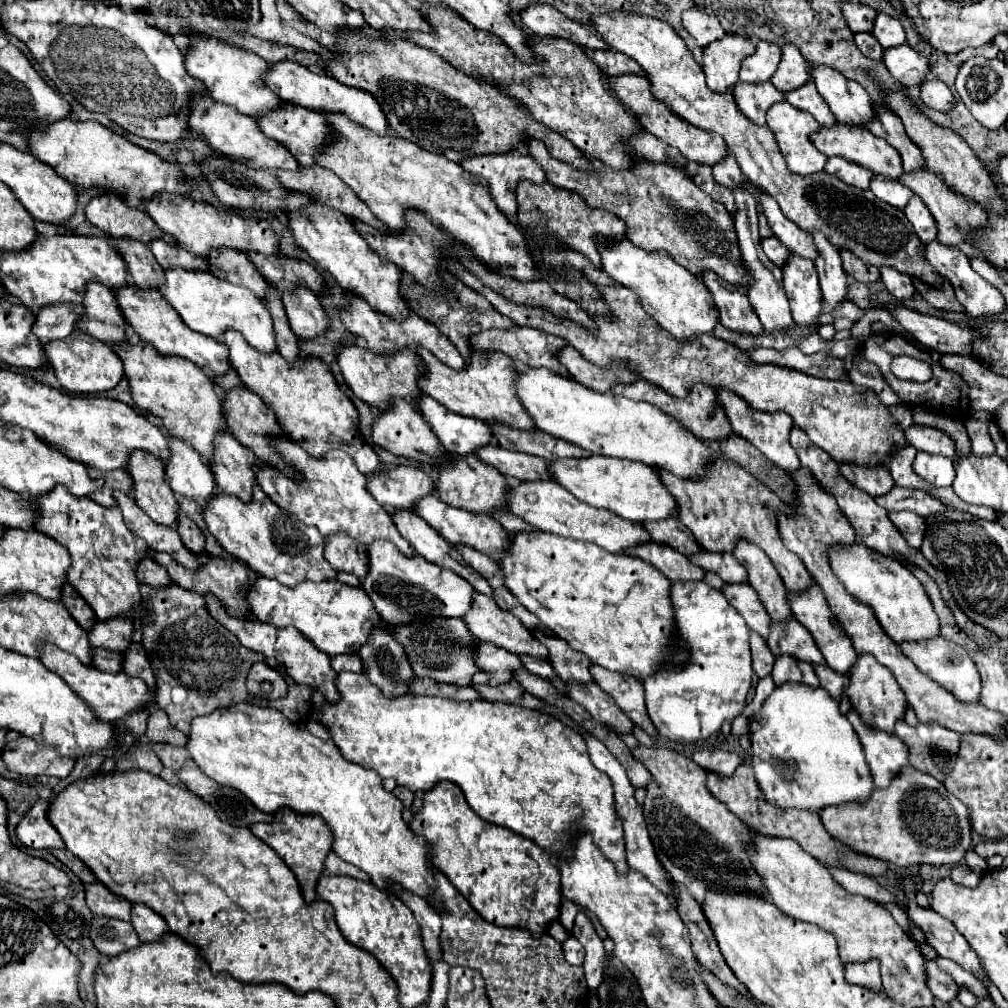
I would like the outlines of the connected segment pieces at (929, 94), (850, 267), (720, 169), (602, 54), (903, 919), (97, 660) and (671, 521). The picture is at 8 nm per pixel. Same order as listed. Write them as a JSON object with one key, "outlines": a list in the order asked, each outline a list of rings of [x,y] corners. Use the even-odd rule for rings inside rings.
{"outlines":[[[[925,80],[919,86],[919,98],[925,106],[935,108],[939,112],[949,112],[951,108],[955,108],[955,98],[949,90],[949,86],[941,80]]],[[[853,258],[851,264],[847,264],[847,266],[843,266],[843,268],[845,268],[845,272],[847,272],[851,278],[855,278],[855,280],[859,280],[859,282],[875,282],[875,280],[879,280],[879,276],[881,276],[877,266],[869,266],[869,264],[861,262],[859,258]]],[[[727,154],[721,162],[717,162],[717,166],[713,166],[713,178],[715,178],[715,182],[719,182],[721,186],[727,186],[727,188],[735,188],[747,180],[741,174],[741,168],[737,166],[737,160],[731,154]]],[[[585,50],[587,56],[599,66],[599,70],[607,76],[621,76],[621,74],[639,74],[643,76],[641,66],[633,62],[633,58],[615,52],[615,50]]],[[[892,903],[882,904],[894,917],[895,921],[909,934],[908,915],[900,906]]],[[[93,648],[93,666],[103,670],[103,672],[121,672],[123,666],[121,666],[123,658],[121,654],[117,652],[111,652],[111,650],[97,650]]],[[[677,516],[657,520],[657,522],[643,522],[643,526],[645,526],[645,530],[649,530],[649,534],[655,542],[665,542],[685,556],[691,556],[701,550],[701,546],[693,538],[693,534],[689,534],[689,530],[685,530],[685,526],[681,526]]]]}

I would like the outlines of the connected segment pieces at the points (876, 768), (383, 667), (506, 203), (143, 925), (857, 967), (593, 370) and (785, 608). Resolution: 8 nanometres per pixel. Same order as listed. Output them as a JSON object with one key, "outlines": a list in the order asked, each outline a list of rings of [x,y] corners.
{"outlines":[[[[853,706],[847,712],[847,720],[853,724],[861,740],[861,746],[873,776],[873,784],[877,788],[887,788],[889,782],[905,766],[909,766],[907,746],[895,734],[881,734],[881,730],[869,730],[869,726],[865,726],[861,718],[857,718],[857,710],[853,710]]],[[[377,626],[369,636],[369,642],[361,646],[359,656],[367,668],[365,674],[385,696],[393,698],[409,692],[407,680],[415,674],[405,658],[403,646],[393,638],[393,634],[389,634],[389,630]]],[[[509,150],[505,154],[481,154],[481,158],[465,158],[461,162],[461,168],[469,174],[475,174],[479,178],[485,178],[489,182],[489,194],[493,194],[493,202],[497,202],[499,210],[507,216],[515,216],[517,212],[517,200],[515,200],[515,186],[519,180],[527,178],[531,182],[543,182],[545,172],[543,168],[525,152],[521,150]]],[[[133,904],[131,924],[141,942],[155,942],[167,930],[165,920],[157,912],[149,910],[149,906],[141,906],[141,904]]],[[[875,958],[871,962],[845,964],[845,978],[851,984],[859,984],[869,990],[881,990],[881,972]]],[[[569,344],[565,350],[561,350],[561,354],[557,354],[557,358],[571,372],[571,376],[577,382],[581,382],[583,386],[589,386],[591,390],[597,390],[597,392],[607,392],[611,388],[611,384],[635,382],[639,378],[637,374],[625,370],[625,366],[621,362],[615,362],[615,366],[609,370],[599,368]]],[[[737,542],[737,550],[733,550],[733,556],[739,560],[741,566],[745,566],[749,584],[755,588],[769,616],[775,620],[791,618],[785,584],[781,582],[775,566],[769,562],[769,556],[765,556],[763,550],[757,550],[757,546],[753,546],[751,542]]]]}

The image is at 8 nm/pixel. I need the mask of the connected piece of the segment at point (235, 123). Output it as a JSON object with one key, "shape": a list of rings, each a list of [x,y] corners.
{"shape":[[[193,94],[191,100],[191,112],[189,112],[189,130],[193,134],[201,134],[209,146],[221,154],[225,154],[231,160],[243,162],[249,168],[269,168],[269,170],[279,170],[279,168],[287,168],[287,170],[297,170],[299,164],[297,160],[289,154],[289,150],[285,146],[281,146],[279,142],[275,142],[273,138],[267,138],[255,118],[249,118],[245,114],[239,114],[237,110],[233,110],[233,106],[227,106],[223,102],[213,100],[209,94],[199,96]]]}

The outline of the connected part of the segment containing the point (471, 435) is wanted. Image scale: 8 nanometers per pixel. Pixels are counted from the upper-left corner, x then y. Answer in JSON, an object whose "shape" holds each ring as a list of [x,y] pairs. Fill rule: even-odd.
{"shape":[[[427,394],[417,400],[417,408],[425,422],[429,422],[433,434],[437,434],[439,442],[451,454],[475,454],[479,446],[489,444],[493,438],[485,422],[477,422],[477,418],[461,418],[461,414],[445,410],[445,406],[433,402]]]}

